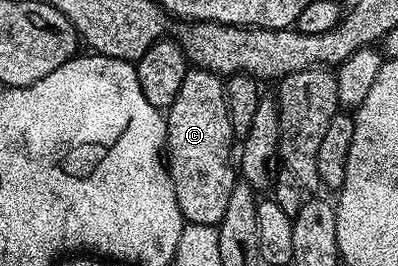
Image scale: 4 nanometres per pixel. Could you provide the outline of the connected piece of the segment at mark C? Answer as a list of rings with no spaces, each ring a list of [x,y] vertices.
[[[189,67],[178,90],[178,98],[166,109],[168,142],[166,163],[174,182],[174,194],[189,224],[219,225],[226,214],[230,190],[238,183],[234,167],[234,137],[230,126],[228,98],[224,95],[224,80],[204,68]]]

